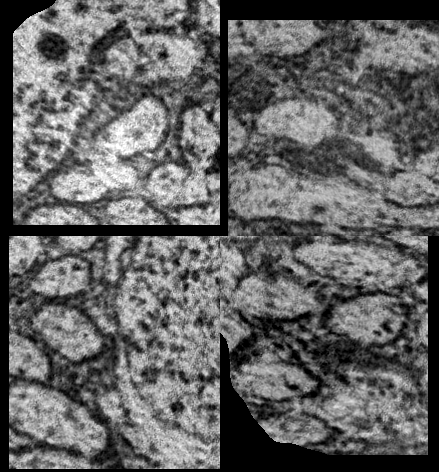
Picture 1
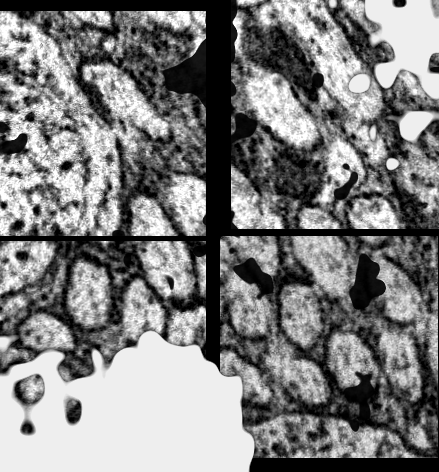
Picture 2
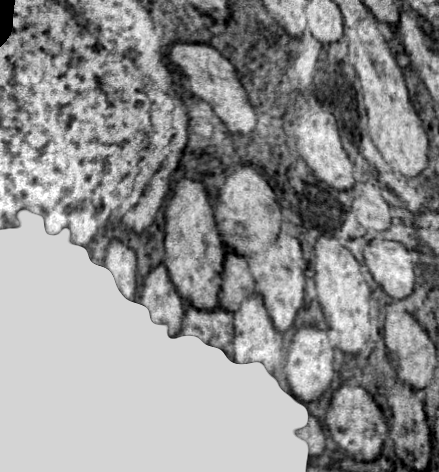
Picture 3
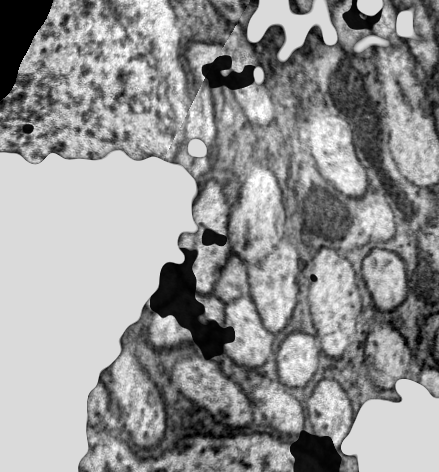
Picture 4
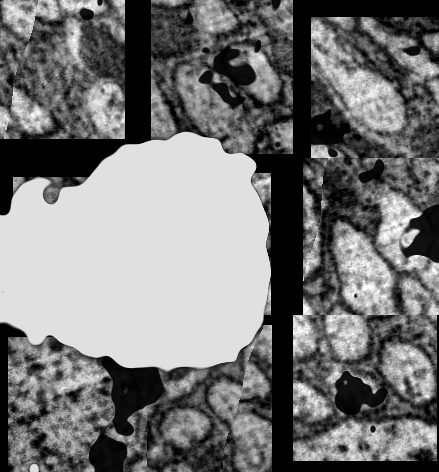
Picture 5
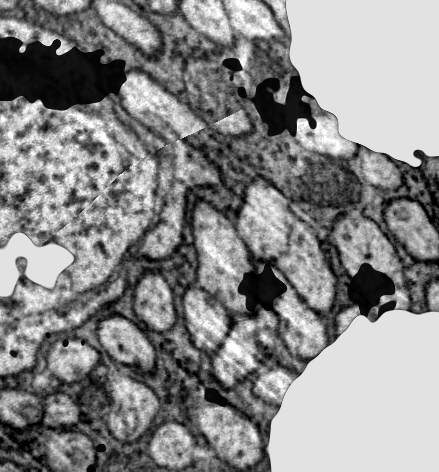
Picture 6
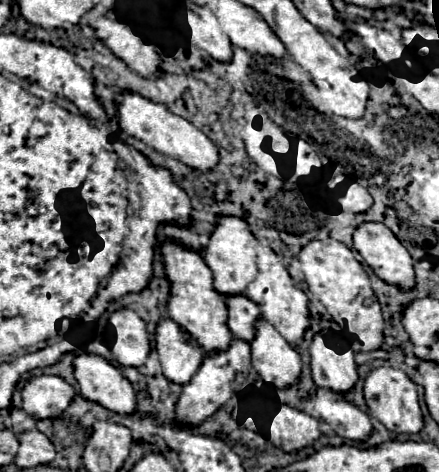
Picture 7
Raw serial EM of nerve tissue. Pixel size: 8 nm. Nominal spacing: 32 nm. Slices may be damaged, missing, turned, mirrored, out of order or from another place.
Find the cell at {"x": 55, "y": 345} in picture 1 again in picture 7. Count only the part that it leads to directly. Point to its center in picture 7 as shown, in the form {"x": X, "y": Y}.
{"x": 126, "y": 334}

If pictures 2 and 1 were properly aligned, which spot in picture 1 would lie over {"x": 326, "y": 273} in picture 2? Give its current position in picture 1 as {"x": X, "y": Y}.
{"x": 324, "y": 254}

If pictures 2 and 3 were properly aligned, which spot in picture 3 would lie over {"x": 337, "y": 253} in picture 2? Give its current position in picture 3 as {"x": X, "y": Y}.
{"x": 359, "y": 296}

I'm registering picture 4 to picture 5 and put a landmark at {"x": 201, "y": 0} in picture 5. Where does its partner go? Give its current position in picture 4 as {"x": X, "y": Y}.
{"x": 371, "y": 205}

